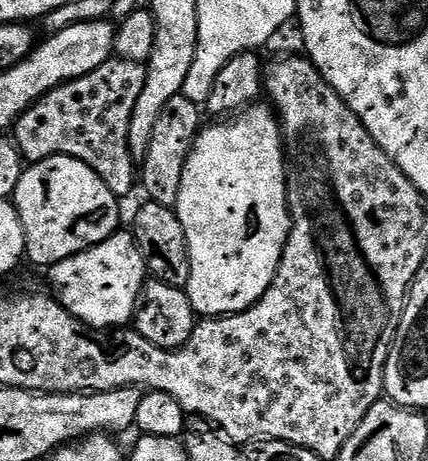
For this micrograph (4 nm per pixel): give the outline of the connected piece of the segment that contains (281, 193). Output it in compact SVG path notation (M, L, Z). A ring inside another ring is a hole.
M256 102L230 118L211 123L215 124L208 128L206 125L195 138L181 174L181 190L174 206L189 246L191 273L185 291L196 313L203 318L233 316L252 308L265 290L269 290L291 232L287 161L278 117L266 103Z

